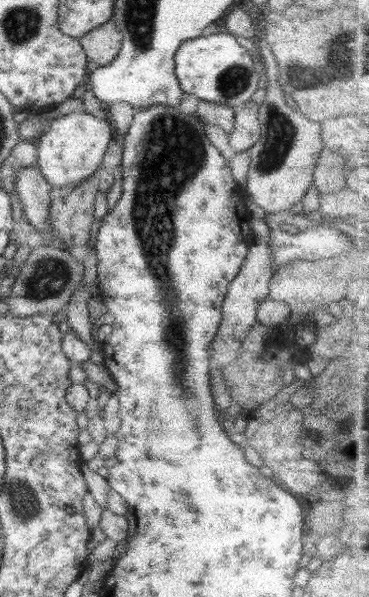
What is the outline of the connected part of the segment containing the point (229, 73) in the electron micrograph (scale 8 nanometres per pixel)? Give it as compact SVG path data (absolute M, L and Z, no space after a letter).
M225 32L203 34L199 38L184 41L175 53L175 75L180 89L201 101L239 108L250 102L258 89L259 73L254 68L250 53L238 44L233 35Z

